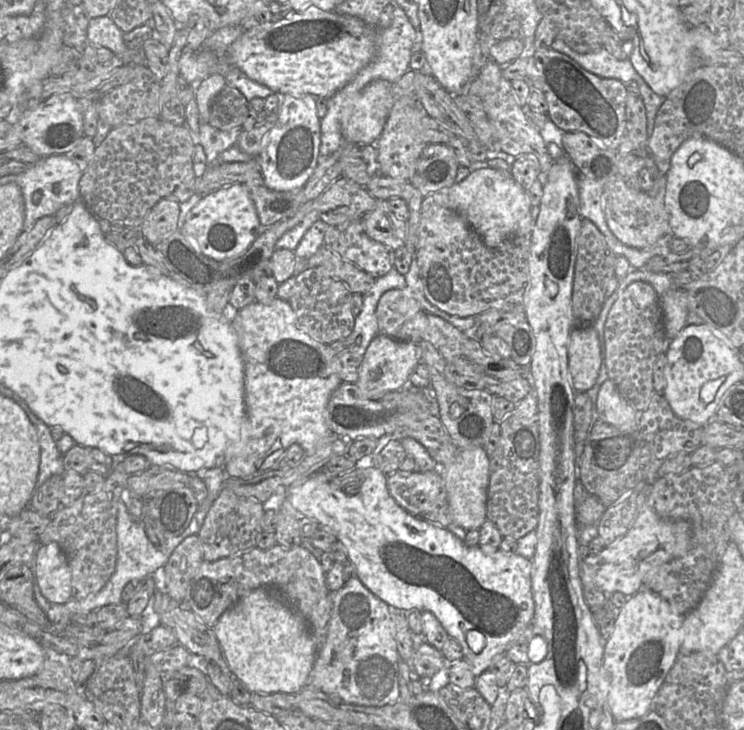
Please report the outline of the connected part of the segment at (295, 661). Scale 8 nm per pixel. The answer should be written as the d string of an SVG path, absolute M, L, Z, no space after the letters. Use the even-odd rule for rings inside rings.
M254 589L228 609L212 629L234 678L239 679L250 693L296 695L306 686L317 656L317 644L307 622L280 597L266 589Z

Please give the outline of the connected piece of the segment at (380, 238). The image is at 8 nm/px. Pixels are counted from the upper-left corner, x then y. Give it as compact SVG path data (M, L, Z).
M376 200L373 209L362 217L369 238L396 251L405 245L407 224L390 209L388 200Z

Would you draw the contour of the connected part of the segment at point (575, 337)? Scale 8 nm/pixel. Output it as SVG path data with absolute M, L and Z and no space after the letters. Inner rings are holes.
M594 327L573 328L568 341L568 369L576 392L587 392L593 387L600 365L600 347Z

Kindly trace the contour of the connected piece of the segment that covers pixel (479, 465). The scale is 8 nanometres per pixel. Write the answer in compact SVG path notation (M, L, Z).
M483 446L460 449L456 459L438 468L443 478L453 523L466 531L479 530L487 520L486 503L489 484L489 457Z

